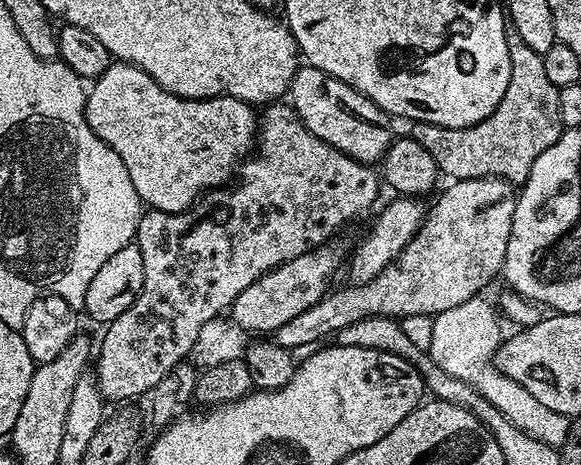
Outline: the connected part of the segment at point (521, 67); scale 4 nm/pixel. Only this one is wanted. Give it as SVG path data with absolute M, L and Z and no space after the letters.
M508 28L507 42L511 56L509 87L505 87L501 103L484 121L464 129L437 127L424 121L414 122L410 126L410 137L421 143L429 155L433 155L444 178L464 181L478 177L500 177L502 181L510 181L516 187L522 186L531 171L531 165L553 140L553 132L547 125L541 126L539 133L523 137L523 117L531 121L541 116L543 109L558 110L560 88L549 83L545 75L544 54L533 51L533 47L525 44L525 39L521 39L515 29Z

